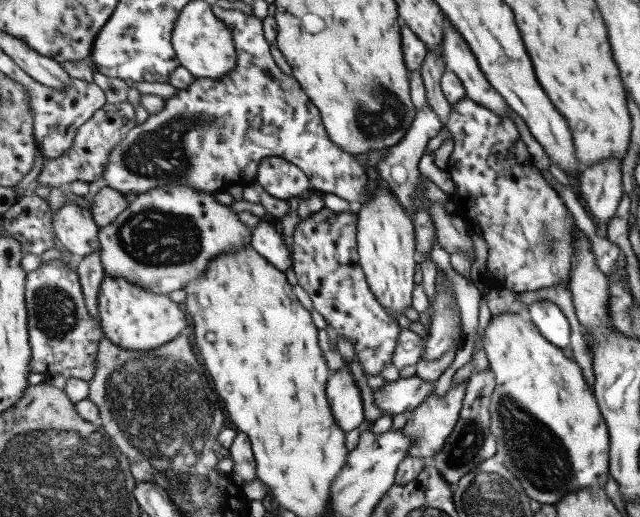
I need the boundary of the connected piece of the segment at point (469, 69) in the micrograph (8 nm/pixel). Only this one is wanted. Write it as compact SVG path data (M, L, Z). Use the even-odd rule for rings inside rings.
M447 18L442 54L449 70L455 71L464 82L467 97L489 107L497 114L509 117L508 103L489 82L480 62L458 28Z

